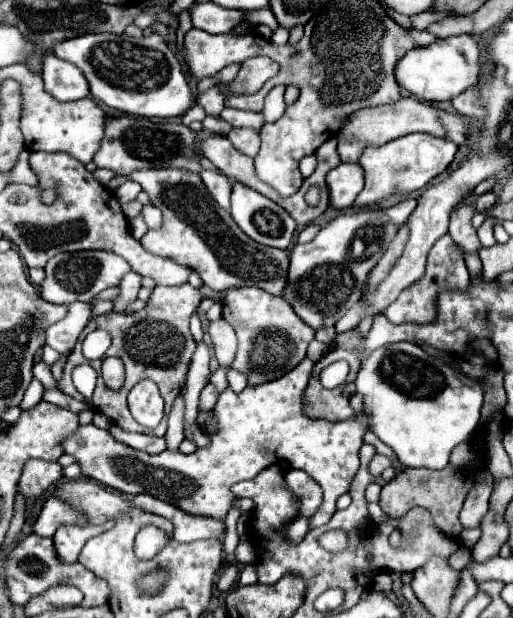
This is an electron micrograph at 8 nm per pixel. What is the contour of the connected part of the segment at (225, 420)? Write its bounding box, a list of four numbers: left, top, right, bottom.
[63,358,367,530]

